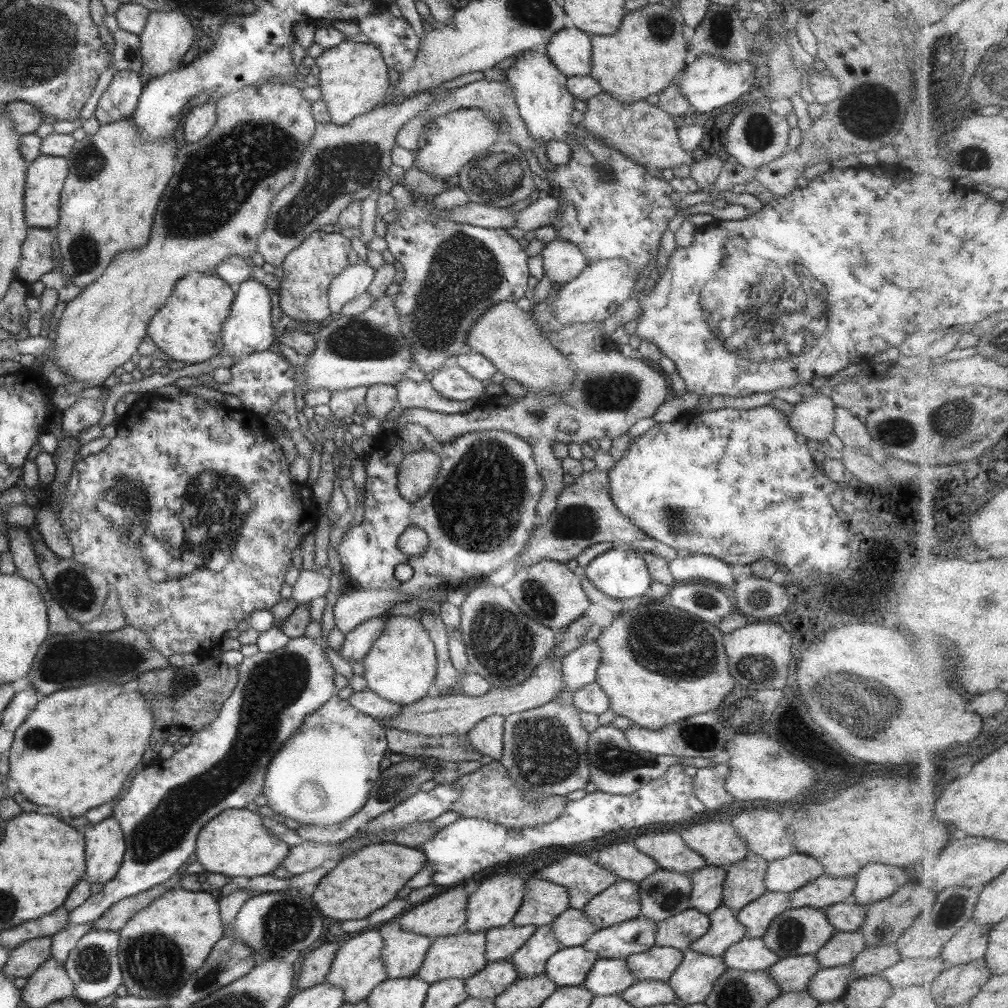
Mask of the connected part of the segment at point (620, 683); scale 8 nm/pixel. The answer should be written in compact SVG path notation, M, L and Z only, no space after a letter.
M653 604L629 609L602 628L595 639L601 650L601 661L597 665L594 682L607 696L609 710L649 730L657 730L695 714L714 711L735 687L727 668L728 658L723 652L724 638L711 624L673 606Z

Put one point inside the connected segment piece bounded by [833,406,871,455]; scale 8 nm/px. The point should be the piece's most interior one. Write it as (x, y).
(850, 430)

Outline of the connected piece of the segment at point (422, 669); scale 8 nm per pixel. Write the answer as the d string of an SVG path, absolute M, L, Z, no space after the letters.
M387 615L387 618L383 633L375 639L361 662L363 664L363 678L367 683L366 690L384 699L387 703L399 704L402 707L407 704L417 703L423 696L428 695L428 689L431 682L433 682L436 671L434 644L415 616Z

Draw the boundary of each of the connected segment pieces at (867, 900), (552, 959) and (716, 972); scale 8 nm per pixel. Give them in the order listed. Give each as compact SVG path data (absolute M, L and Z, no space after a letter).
M867 864L854 874L855 884L850 900L867 906L891 896L902 884L911 879L911 872L885 864Z
M582 946L560 948L547 959L543 973L557 987L581 985L597 959L597 953Z
M682 951L682 961L668 978L667 984L686 1004L703 1003L715 981L725 972L721 957Z

